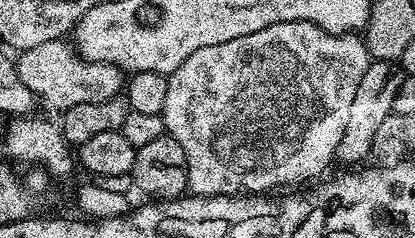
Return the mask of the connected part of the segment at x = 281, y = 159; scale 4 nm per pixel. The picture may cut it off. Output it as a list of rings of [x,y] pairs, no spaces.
[[[288,21],[284,24],[272,24],[271,28],[260,28],[259,32],[252,32],[252,36],[236,36],[236,40],[224,40],[224,44],[212,44],[212,48],[200,48],[200,52],[192,52],[192,56],[188,56],[188,60],[184,60],[173,73],[168,76],[168,91],[167,99],[164,100],[164,108],[162,109],[161,116],[165,122],[166,134],[176,140],[180,145],[180,148],[184,151],[184,156],[188,160],[188,190],[191,195],[195,197],[210,197],[212,195],[228,195],[228,194],[240,194],[240,193],[267,193],[272,192],[274,188],[280,186],[286,186],[282,188],[288,188],[290,184],[298,184],[300,182],[307,182],[319,179],[320,175],[337,157],[340,140],[343,139],[344,132],[347,130],[347,124],[349,119],[349,112],[352,108],[353,97],[356,96],[357,85],[360,84],[360,78],[364,76],[371,64],[371,56],[367,52],[365,41],[355,33],[353,34],[332,34],[324,32],[318,25],[312,24],[310,21]]]

